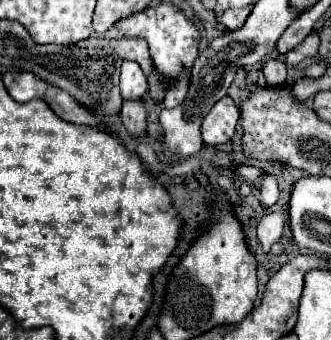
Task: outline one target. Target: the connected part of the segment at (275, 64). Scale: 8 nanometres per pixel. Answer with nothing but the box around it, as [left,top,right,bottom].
[262,59,286,85]

